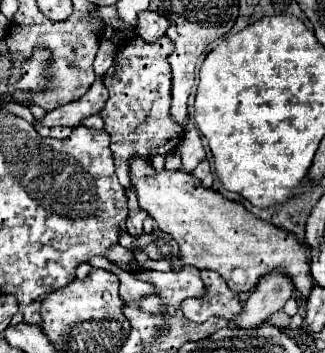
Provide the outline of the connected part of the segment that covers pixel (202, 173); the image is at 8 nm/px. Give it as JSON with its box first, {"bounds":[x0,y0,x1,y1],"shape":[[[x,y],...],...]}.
{"bounds":[192,160,212,188],"shape":[[[202,160],[198,166],[196,166],[196,170],[192,172],[192,176],[202,184],[202,186],[206,186],[206,188],[210,188],[212,186],[212,174],[210,174],[210,164],[206,162],[206,160]]]}

